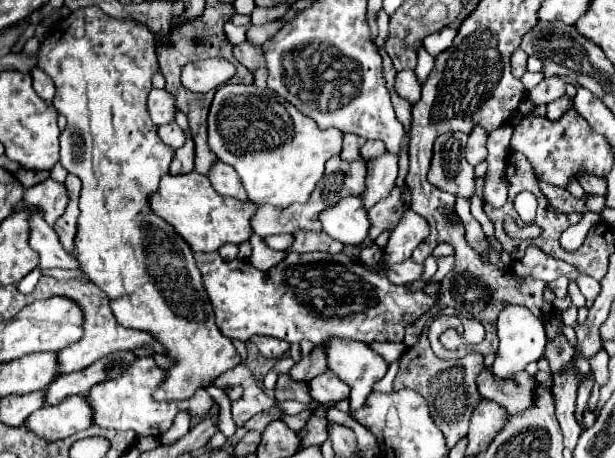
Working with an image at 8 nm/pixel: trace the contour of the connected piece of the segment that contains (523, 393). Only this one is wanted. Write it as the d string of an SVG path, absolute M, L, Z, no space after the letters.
M484 369L476 377L476 387L482 397L498 403L508 413L520 413L532 405L532 375L526 371L520 371L508 379L498 379L492 375L490 369Z

